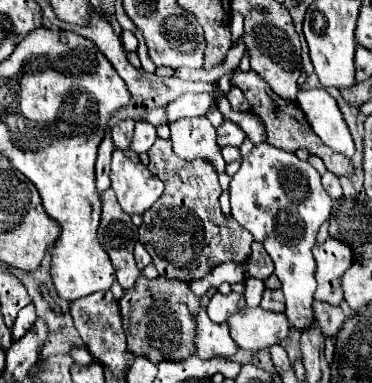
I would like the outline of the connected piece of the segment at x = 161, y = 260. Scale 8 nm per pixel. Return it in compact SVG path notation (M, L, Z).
M157 138L147 154L149 170L165 184L165 192L143 214L143 224L139 228L139 242L143 242L151 254L157 272L165 278L171 278L175 272L175 278L191 282L209 274L217 264L247 260L253 236L233 218L223 216L219 208L223 190L213 164L207 164L207 160L181 160L173 150L173 142L163 138Z

